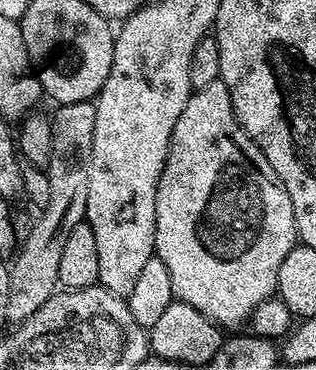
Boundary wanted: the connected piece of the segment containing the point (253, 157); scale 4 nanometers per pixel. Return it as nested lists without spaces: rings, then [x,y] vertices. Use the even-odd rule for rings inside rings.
[[[218,80],[210,82],[205,88],[194,91],[177,112],[177,120],[173,120],[165,160],[161,164],[161,172],[157,176],[157,184],[153,192],[149,244],[151,245],[150,258],[161,267],[161,272],[165,272],[165,288],[169,288],[171,302],[176,307],[188,310],[202,319],[210,327],[211,333],[215,335],[216,339],[246,339],[252,333],[256,310],[278,295],[281,260],[285,260],[285,256],[289,256],[291,249],[297,245],[293,208],[291,201],[287,198],[287,193],[279,185],[279,177],[273,164],[269,164],[269,160],[265,156],[265,152],[261,152],[257,140],[253,140],[253,136],[249,136],[249,132],[245,132],[245,128],[241,128],[241,120],[237,120],[237,116],[233,116],[233,108],[229,108],[229,96],[225,96],[225,88]]]

